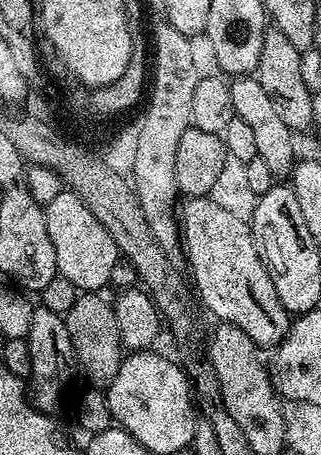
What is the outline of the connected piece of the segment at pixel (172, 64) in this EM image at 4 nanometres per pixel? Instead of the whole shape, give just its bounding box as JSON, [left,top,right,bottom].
[130,22,201,250]

